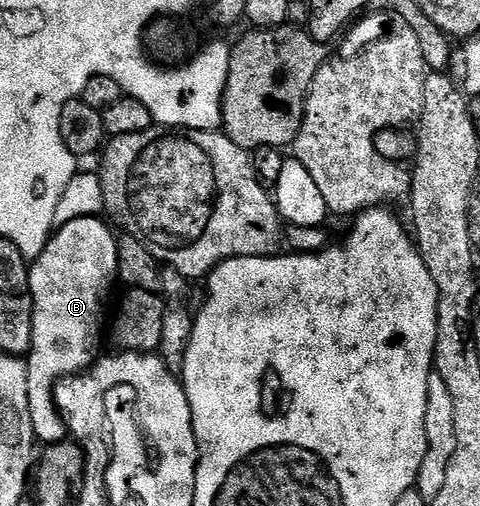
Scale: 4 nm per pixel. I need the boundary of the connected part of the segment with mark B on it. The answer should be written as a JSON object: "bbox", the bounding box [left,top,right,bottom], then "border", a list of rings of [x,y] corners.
{"bbox":[25,216,118,446],"border":[[[97,216],[76,218],[76,222],[63,224],[51,235],[42,253],[30,264],[34,317],[32,346],[25,357],[28,366],[28,410],[32,410],[32,430],[35,437],[46,446],[58,444],[68,436],[64,418],[54,405],[54,387],[66,376],[77,376],[79,372],[85,372],[99,355],[98,343],[102,340],[102,315],[106,312],[106,299],[110,296],[110,287],[118,280],[118,242],[115,233],[110,233],[109,227],[111,225],[105,219]]]}

